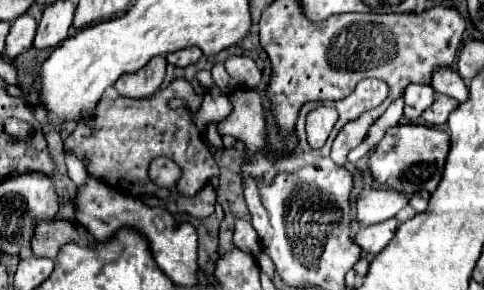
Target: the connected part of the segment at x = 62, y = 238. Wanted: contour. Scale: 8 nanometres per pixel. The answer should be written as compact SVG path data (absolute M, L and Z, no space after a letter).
M55 219L55 221L43 221L37 225L31 245L33 245L35 257L57 259L59 249L67 243L77 243L81 247L95 247L97 239L81 223Z

